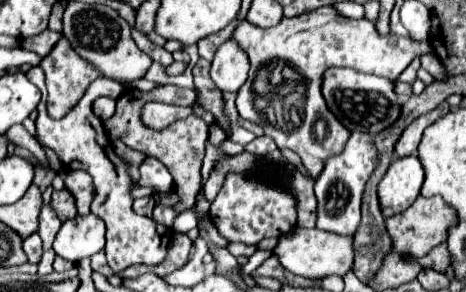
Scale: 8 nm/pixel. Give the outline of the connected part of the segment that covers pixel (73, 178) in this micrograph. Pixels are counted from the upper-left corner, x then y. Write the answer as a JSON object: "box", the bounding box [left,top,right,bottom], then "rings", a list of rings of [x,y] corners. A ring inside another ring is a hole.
{"box":[58,168,92,214],"rings":[[[62,168],[58,174],[62,176],[64,186],[76,198],[78,214],[88,214],[90,202],[92,202],[92,178],[90,178],[90,174],[84,170],[70,170],[70,168]]]}

